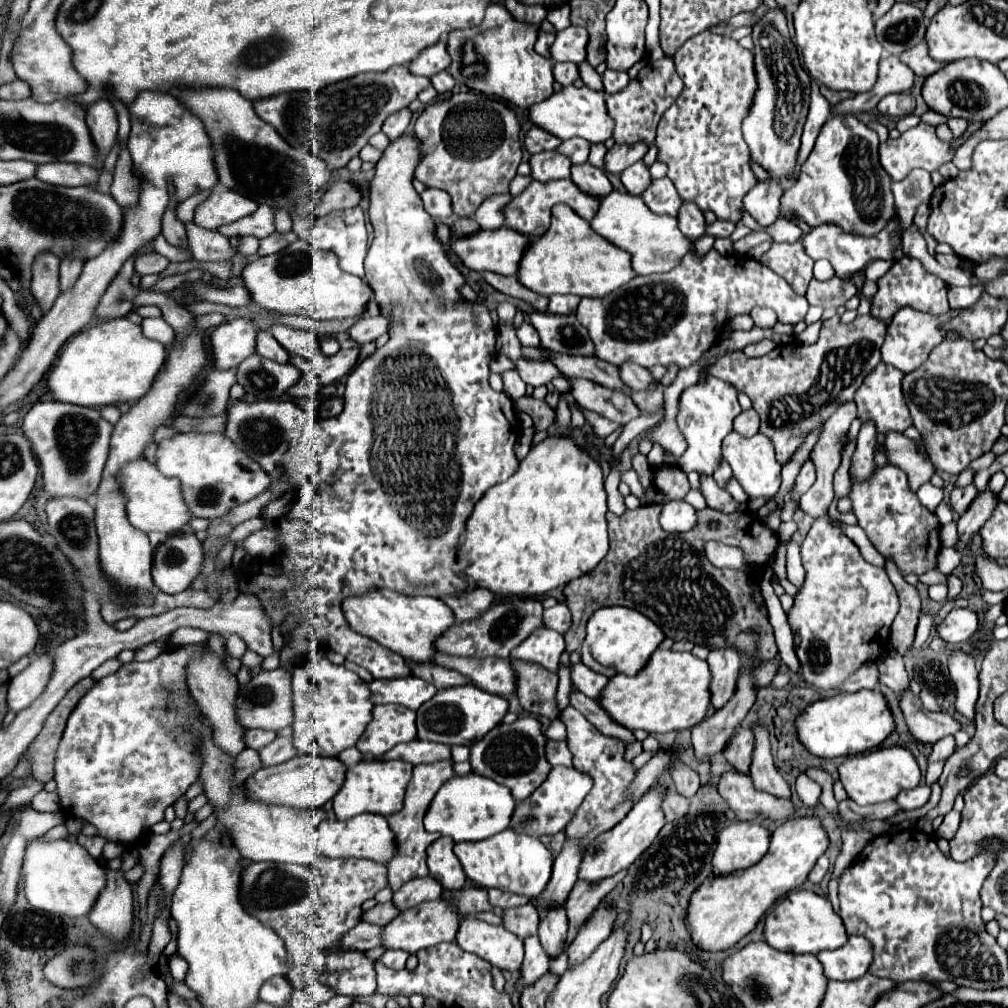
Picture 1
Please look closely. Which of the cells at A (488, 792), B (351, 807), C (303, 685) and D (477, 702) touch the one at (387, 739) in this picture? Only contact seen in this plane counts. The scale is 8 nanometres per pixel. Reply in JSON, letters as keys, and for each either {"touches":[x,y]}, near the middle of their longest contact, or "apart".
{"A":"apart","B":{"touches":[372,755]},"C":{"touches":[366,725]},"D":{"touches":[415,725]}}

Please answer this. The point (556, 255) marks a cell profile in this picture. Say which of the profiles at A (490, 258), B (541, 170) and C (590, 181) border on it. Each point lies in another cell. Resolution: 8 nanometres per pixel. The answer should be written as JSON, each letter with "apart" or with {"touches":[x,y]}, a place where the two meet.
{"A":{"touches":[521,256]},"B":"apart","C":"apart"}

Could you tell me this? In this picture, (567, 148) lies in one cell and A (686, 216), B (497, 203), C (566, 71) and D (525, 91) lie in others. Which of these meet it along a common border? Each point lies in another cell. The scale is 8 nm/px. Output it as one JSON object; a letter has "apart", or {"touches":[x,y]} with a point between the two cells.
{"A":"apart","B":"apart","C":"apart","D":"apart"}

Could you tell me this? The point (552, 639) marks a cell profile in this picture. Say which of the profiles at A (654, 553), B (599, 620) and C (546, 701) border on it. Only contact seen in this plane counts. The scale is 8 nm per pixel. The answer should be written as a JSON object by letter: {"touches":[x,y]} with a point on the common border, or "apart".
{"A":{"touches":[564,641]},"B":"apart","C":{"touches":[535,663]}}

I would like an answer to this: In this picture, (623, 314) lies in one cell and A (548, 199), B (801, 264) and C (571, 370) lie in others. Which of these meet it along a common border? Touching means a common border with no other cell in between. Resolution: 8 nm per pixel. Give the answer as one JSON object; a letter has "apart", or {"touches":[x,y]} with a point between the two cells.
{"A":"apart","B":{"touches":[782,278]},"C":{"touches":[606,361]}}

